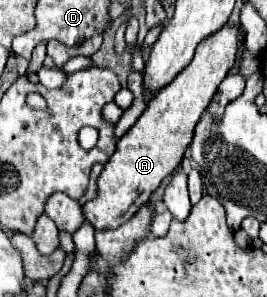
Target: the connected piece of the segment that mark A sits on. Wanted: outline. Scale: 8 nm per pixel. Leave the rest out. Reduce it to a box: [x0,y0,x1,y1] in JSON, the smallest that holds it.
[83,25,243,231]

